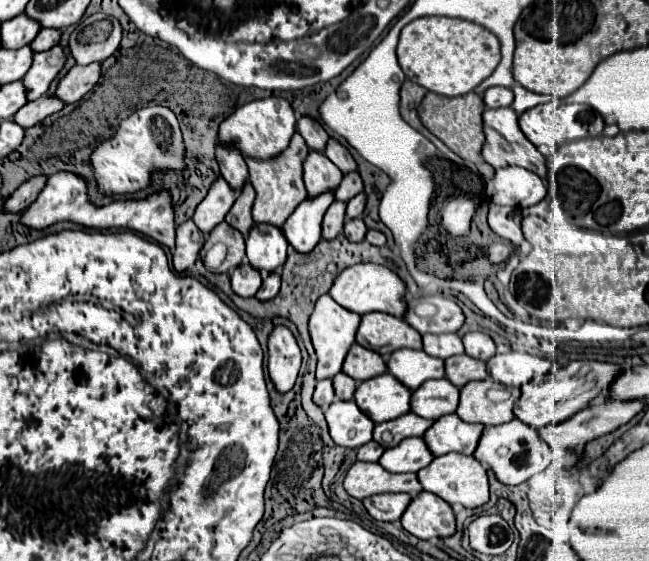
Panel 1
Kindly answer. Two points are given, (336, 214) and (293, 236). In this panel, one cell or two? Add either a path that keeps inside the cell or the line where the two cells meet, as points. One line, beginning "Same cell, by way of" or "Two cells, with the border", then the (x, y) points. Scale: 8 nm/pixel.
Two cells, with the border (322, 239), (323, 217), (326, 213), (326, 210), (328, 210), (330, 204), (332, 204), (332, 202), (334, 202), (335, 199)

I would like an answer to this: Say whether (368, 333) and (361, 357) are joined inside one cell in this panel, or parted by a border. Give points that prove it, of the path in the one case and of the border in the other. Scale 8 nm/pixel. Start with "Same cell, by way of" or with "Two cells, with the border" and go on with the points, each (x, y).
Two cells, with the border (356, 343), (364, 346), (364, 348), (372, 349), (386, 358)

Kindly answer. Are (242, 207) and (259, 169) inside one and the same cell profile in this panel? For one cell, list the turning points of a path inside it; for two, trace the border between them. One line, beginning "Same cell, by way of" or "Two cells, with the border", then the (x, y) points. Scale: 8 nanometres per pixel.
Two cells, with the border (249, 179), (251, 185), (254, 187), (254, 190), (256, 191), (256, 197), (252, 208), (252, 216), (255, 223)

